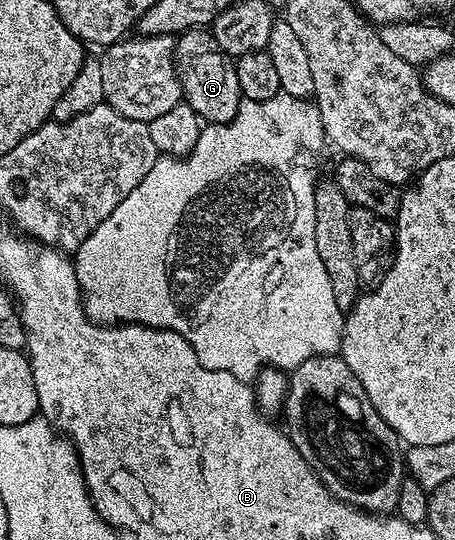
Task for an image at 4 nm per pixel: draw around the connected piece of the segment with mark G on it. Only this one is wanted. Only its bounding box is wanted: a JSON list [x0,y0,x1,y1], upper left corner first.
[175,28,241,125]

